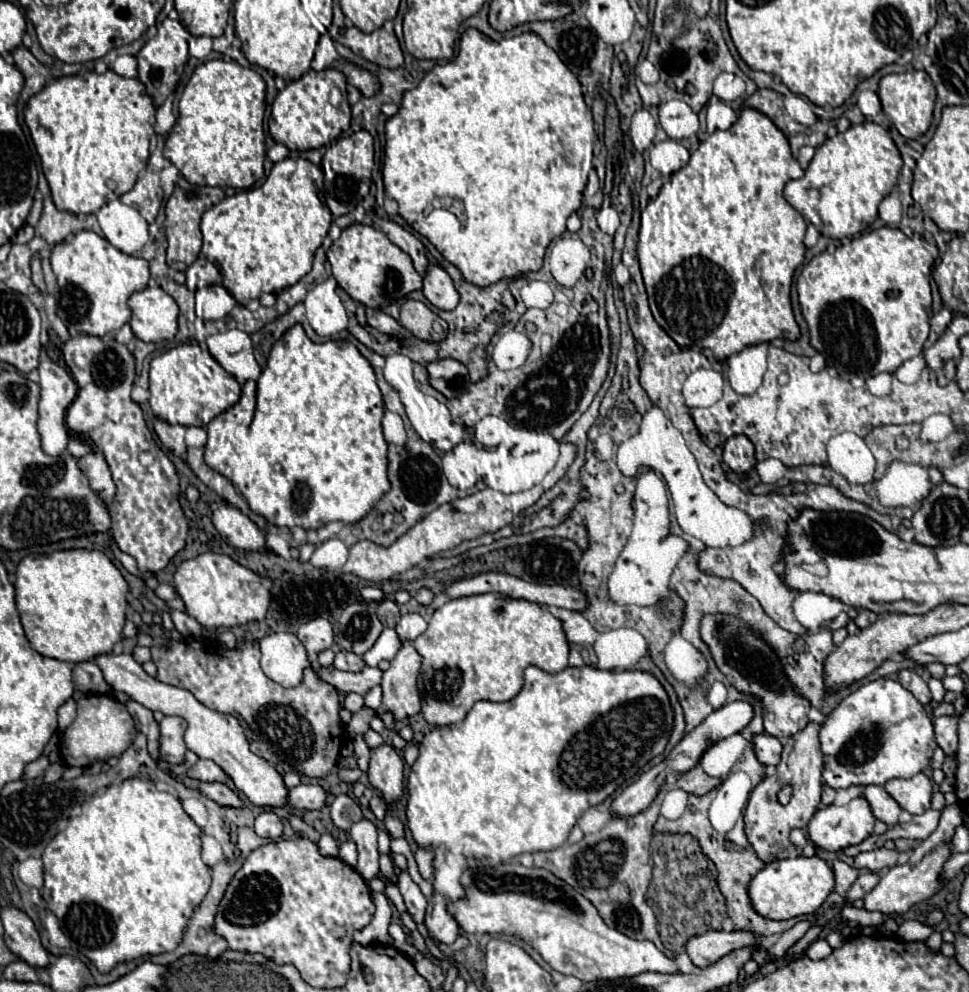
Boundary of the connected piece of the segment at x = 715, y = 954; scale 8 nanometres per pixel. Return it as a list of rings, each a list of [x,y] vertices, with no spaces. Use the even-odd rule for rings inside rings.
[[[707,930],[705,934],[693,936],[687,940],[687,956],[697,968],[707,968],[715,964],[725,954],[735,948],[757,944],[755,934],[751,932],[723,932],[723,930]]]

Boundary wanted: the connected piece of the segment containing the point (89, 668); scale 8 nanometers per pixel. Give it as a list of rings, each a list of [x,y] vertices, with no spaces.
[[[91,660],[73,666],[73,682],[85,694],[111,694],[111,686],[105,682],[101,668]]]

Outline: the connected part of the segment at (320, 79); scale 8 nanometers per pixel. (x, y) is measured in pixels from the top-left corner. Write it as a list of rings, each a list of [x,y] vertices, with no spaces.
[[[309,70],[299,80],[289,82],[273,102],[273,112],[269,120],[271,138],[287,146],[289,150],[299,150],[299,152],[331,144],[341,132],[349,128],[349,120],[351,120],[351,110],[345,98],[339,108],[335,108],[329,102],[331,90],[335,86],[345,96],[345,76],[339,70],[321,70],[321,72]]]

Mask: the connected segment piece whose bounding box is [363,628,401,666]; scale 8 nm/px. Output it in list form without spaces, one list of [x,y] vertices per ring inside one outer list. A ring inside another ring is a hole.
[[[385,628],[377,638],[377,642],[373,644],[373,648],[369,648],[363,654],[363,662],[367,666],[377,666],[381,660],[393,660],[399,648],[401,648],[401,638],[397,636],[397,632],[393,628]]]

